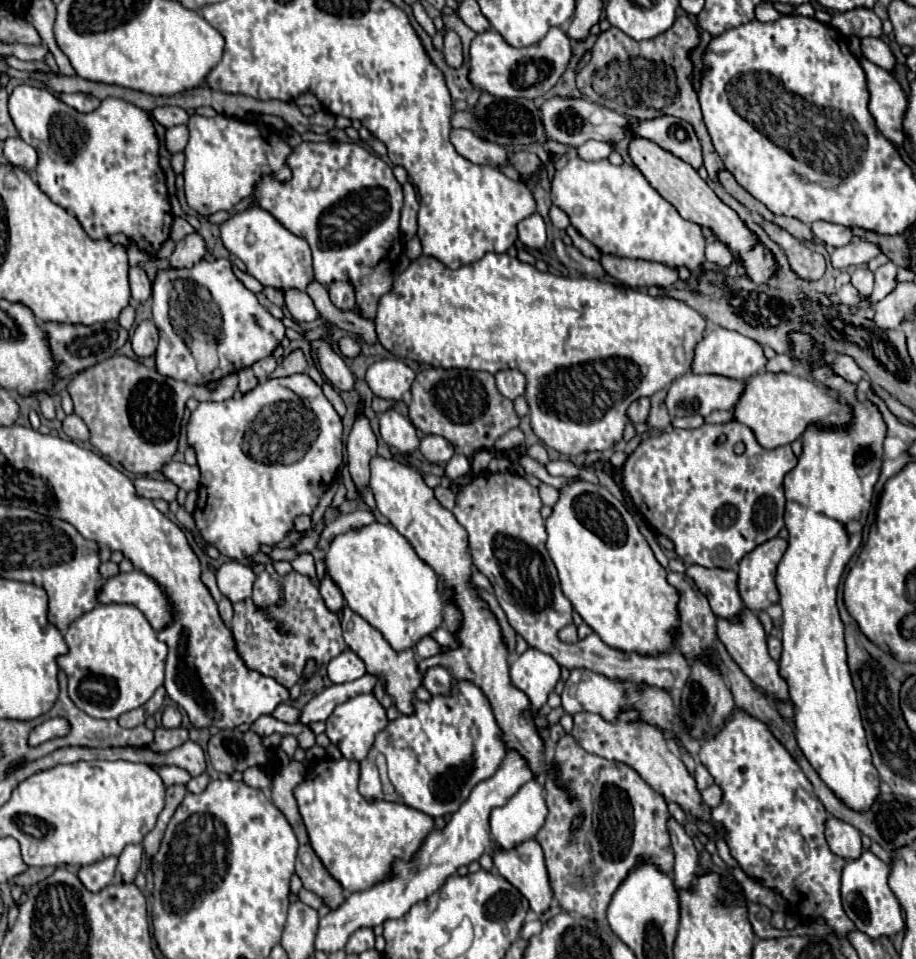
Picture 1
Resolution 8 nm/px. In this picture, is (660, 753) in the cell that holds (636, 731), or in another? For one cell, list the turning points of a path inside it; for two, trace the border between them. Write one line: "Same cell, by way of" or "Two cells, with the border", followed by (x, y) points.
Same cell, by way of (650, 741)

